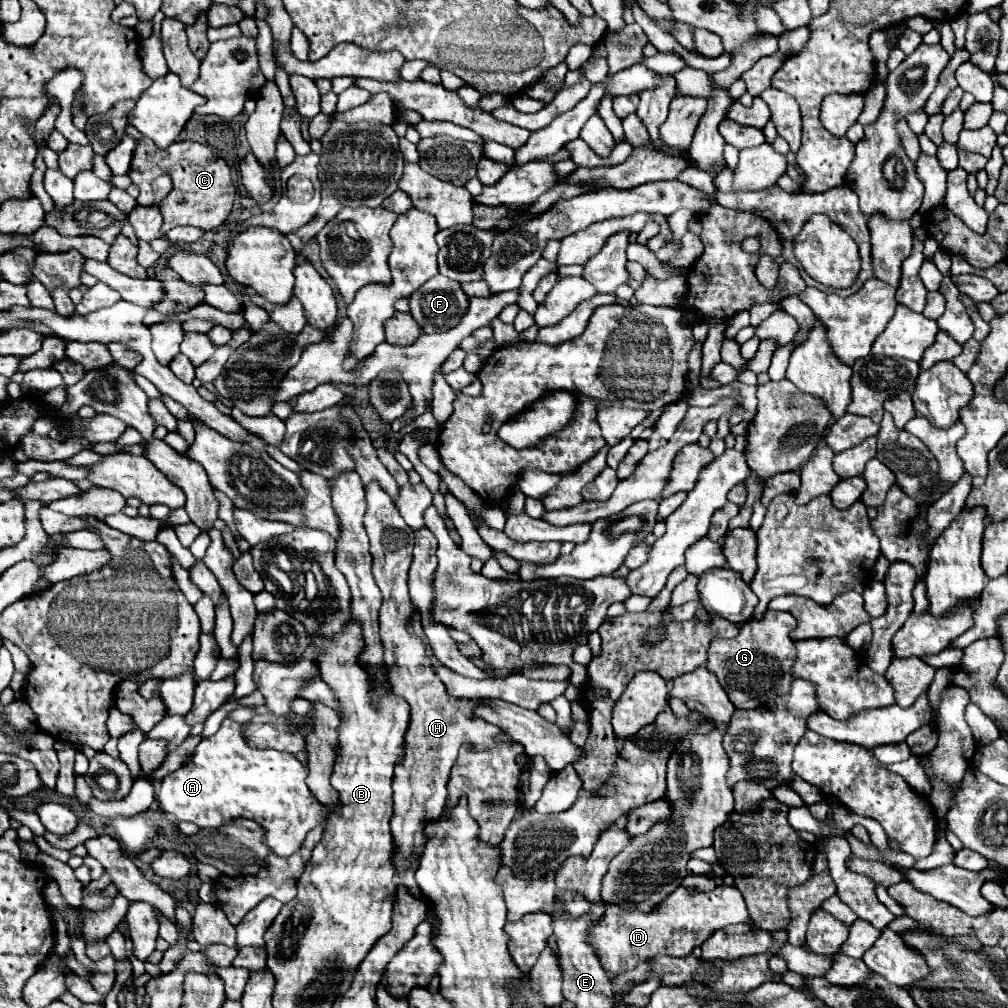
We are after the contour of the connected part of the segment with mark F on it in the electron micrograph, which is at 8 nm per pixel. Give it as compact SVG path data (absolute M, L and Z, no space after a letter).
M443 275L431 277L421 285L411 297L411 315L425 333L443 333L443 329L453 329L467 313L469 297L457 281Z

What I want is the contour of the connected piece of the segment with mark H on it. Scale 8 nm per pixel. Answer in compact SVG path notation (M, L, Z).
M377 481L367 483L365 493L365 529L369 535L369 553L373 557L373 577L383 595L379 623L381 641L385 647L385 663L389 667L389 683L393 693L403 697L411 707L411 723L405 733L405 759L395 767L395 813L391 819L391 831L397 845L395 865L397 871L403 871L409 865L409 857L423 851L423 825L427 825L427 821L435 821L435 817L443 813L447 801L447 779L457 759L459 747L463 743L471 743L477 749L489 749L491 745L495 745L495 737L501 733L501 729L473 717L473 709L475 705L479 705L475 699L447 695L445 685L439 681L429 665L425 645L421 643L421 639L407 633L407 621L413 613L407 591L407 571L413 557L415 533L407 527L403 517L397 513L393 499L381 489Z

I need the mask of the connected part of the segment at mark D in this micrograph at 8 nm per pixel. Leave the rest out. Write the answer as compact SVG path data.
M721 885L709 893L691 893L685 887L677 887L663 905L651 913L607 905L601 921L591 927L589 939L597 949L605 971L619 975L659 953L669 957L687 957L695 947L703 945L711 933L735 923L749 923L747 905L737 887Z

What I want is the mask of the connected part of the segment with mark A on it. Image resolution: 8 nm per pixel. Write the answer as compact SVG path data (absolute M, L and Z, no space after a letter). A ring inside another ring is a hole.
M225 719L221 729L205 737L195 755L179 771L165 775L157 799L159 809L175 821L191 821L197 827L221 827L235 817L251 819L265 829L263 843L277 855L293 855L305 835L323 823L323 805L315 801L307 783L307 767L291 753L253 749L241 737L241 725Z

